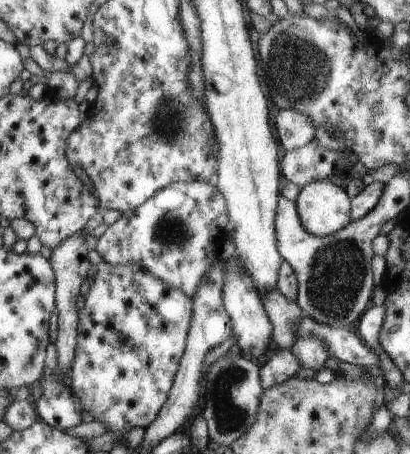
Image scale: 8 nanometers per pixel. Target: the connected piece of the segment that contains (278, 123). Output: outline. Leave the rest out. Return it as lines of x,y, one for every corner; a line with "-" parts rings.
279,110
274,117
274,127
285,151
301,147
311,141
316,128
307,116
293,110

